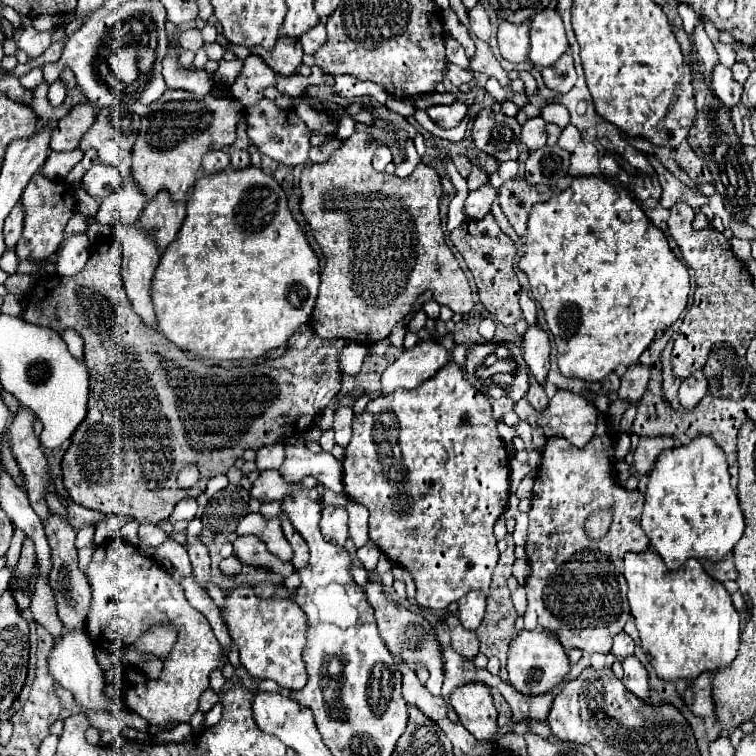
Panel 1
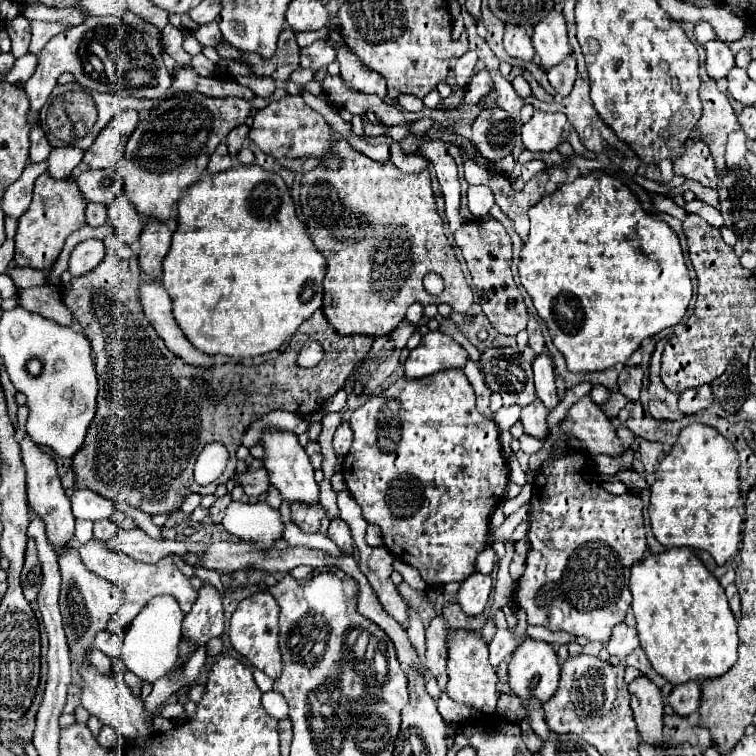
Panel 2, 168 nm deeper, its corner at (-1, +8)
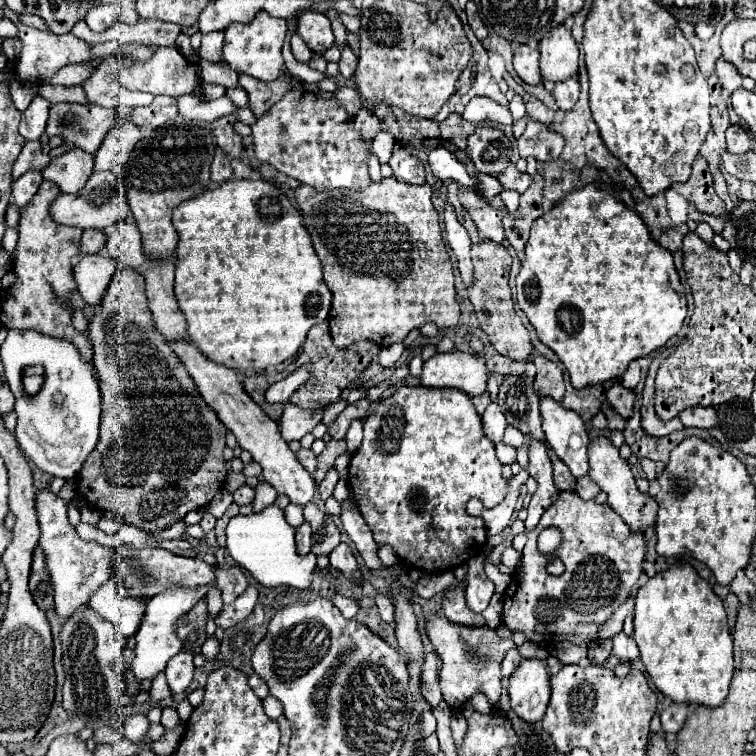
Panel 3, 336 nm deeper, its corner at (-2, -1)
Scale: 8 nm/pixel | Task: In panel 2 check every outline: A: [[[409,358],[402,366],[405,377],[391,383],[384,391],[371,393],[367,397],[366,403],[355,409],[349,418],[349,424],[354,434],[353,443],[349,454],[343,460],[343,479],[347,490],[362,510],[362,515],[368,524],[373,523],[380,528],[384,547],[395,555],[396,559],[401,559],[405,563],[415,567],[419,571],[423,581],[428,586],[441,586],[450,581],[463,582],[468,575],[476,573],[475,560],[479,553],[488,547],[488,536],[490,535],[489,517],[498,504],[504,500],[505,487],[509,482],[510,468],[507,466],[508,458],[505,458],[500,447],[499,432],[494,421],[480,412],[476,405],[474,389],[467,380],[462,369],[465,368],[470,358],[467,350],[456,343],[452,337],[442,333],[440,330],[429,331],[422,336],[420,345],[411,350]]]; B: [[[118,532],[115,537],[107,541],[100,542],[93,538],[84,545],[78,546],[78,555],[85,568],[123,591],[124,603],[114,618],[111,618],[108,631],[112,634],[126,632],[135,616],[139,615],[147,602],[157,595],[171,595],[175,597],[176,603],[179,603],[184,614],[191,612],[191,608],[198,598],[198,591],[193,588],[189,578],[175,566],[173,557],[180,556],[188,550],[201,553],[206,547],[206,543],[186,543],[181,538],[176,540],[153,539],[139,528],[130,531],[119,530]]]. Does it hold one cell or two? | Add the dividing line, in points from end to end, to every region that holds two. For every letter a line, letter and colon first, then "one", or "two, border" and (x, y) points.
A: two, border (461, 370), (445, 369), (419, 378), (404, 378)
B: two, border (102, 542), (108, 549), (127, 552), (143, 562), (156, 562), (168, 555), (172, 557)

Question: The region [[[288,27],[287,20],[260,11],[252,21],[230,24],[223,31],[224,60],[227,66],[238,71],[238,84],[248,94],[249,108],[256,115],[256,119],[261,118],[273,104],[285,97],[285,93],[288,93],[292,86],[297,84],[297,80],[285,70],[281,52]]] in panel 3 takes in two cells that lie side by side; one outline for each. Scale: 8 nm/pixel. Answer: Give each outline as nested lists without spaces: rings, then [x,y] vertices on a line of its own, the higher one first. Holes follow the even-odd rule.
[[[260,11],[259,15],[248,23],[233,23],[223,31],[223,55],[227,66],[238,73],[248,74],[258,80],[276,81],[280,73],[284,73],[285,62],[281,52],[284,38],[288,31],[288,21],[283,18],[269,16]]]
[[[287,71],[280,73],[276,81],[265,82],[248,74],[238,73],[238,84],[245,90],[249,98],[249,108],[257,118],[261,118],[273,104],[284,98],[285,93],[297,84]]]

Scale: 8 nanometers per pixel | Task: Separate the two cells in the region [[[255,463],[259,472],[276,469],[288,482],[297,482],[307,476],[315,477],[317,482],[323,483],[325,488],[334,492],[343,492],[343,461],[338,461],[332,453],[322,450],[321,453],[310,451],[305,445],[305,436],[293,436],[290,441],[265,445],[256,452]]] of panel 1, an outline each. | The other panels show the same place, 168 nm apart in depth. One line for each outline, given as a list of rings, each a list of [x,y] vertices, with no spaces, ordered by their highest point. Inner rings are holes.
[[[293,436],[285,443],[286,459],[279,472],[288,482],[297,482],[307,476],[315,477],[317,482],[323,483],[325,488],[334,492],[343,492],[343,461],[338,461],[332,453],[322,450],[321,453],[310,451],[305,445],[305,436]]]
[[[278,442],[273,445],[265,445],[256,452],[255,463],[259,472],[268,469],[280,470],[286,459],[285,443]]]

